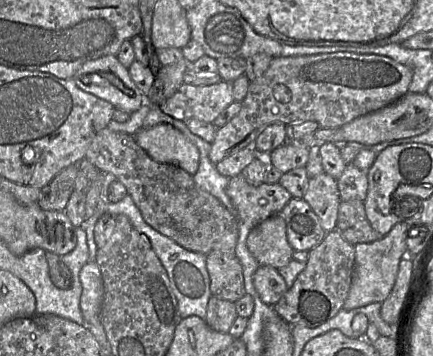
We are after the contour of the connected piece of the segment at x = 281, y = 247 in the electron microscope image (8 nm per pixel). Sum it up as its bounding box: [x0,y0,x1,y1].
[246,214,294,269]

